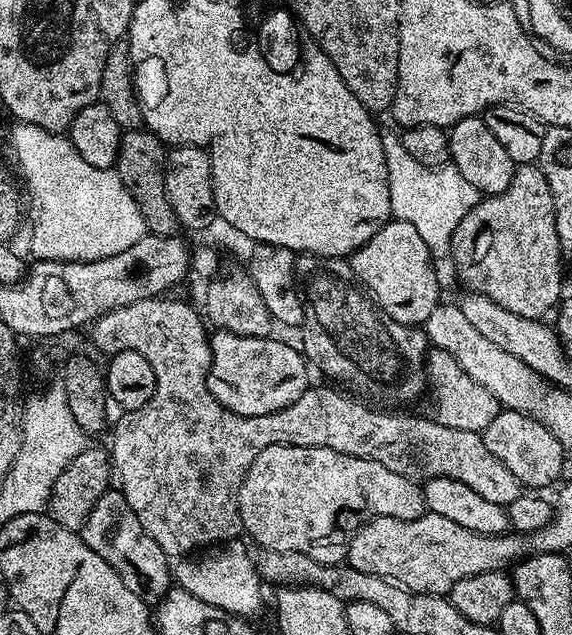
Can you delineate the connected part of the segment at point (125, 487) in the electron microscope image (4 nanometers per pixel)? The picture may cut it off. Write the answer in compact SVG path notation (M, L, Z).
M171 298L133 302L105 314L89 328L91 344L97 351L114 354L133 350L142 354L149 361L149 366L153 366L153 374L157 378L153 398L145 402L145 406L120 415L109 443L109 455L118 487L129 506L133 506L133 514L137 514L149 538L153 538L153 542L165 550L167 557L182 558L212 544L236 539L243 532L239 513L241 482L245 482L245 474L249 466L253 466L253 458L257 458L261 450L278 444L328 448L341 454L381 462L381 466L393 470L393 474L401 474L416 482L453 478L457 482L465 482L469 490L481 494L481 498L488 502L504 506L524 495L523 485L513 478L513 474L501 462L497 462L497 458L493 458L493 454L489 454L480 433L453 430L453 426L441 426L433 418L427 417L426 420L423 416L406 416L403 412L378 412L346 391L343 393L333 388L311 386L305 394L301 394L301 398L297 398L297 402L293 402L293 406L285 406L285 410L264 416L233 414L233 410L221 406L221 402L213 398L207 385L211 342L204 317L198 311L195 313L183 300L167 299Z

